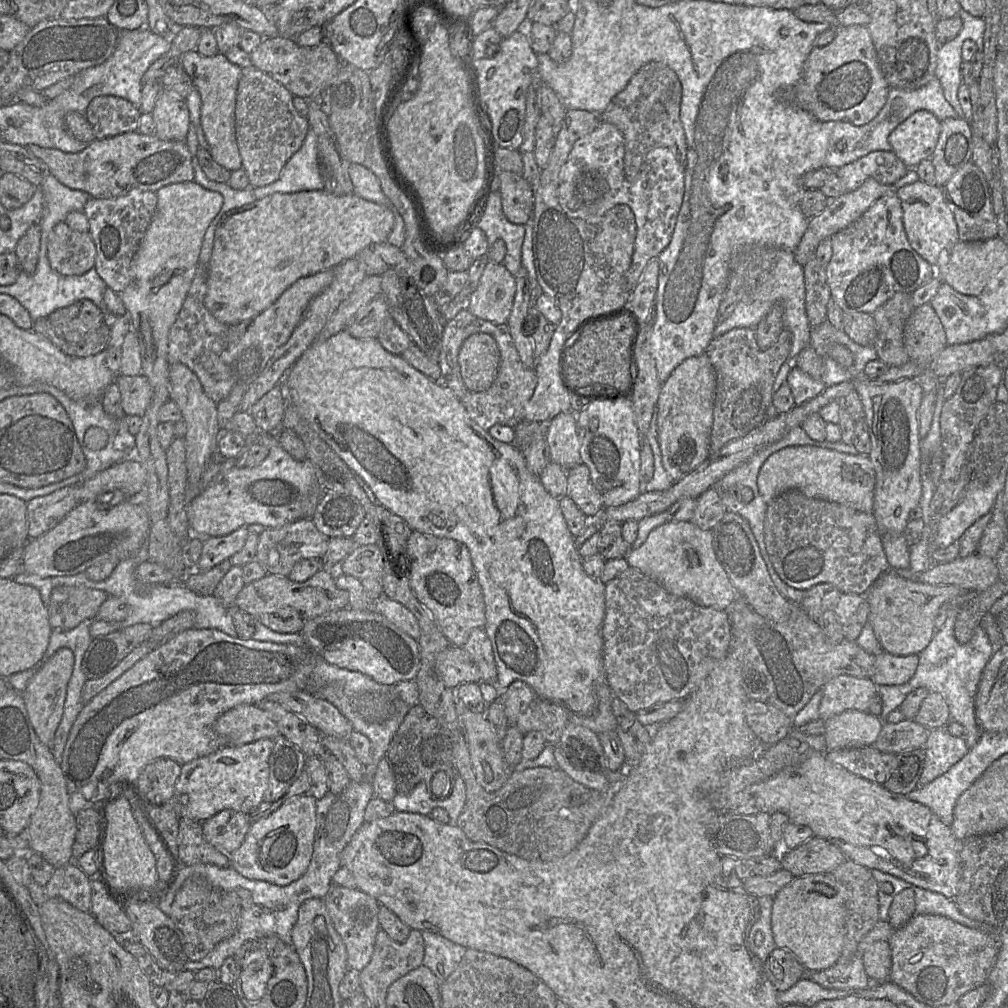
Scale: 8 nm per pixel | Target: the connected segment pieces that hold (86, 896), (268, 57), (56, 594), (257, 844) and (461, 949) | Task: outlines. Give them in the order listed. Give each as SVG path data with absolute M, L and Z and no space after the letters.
M72 861L56 868L44 886L47 898L61 898L82 912L91 909L91 879Z
M280 36L263 38L249 55L253 66L282 84L293 96L302 98L315 97L322 90L329 88L342 62L329 43L302 47L294 39Z
M73 586L55 587L48 605L49 624L54 630L69 631L86 619L97 619L98 610L108 597L106 592L97 589Z
M311 794L291 797L269 816L251 823L242 845L229 855L230 866L245 878L287 886L309 866L315 829L316 799Z
M421 932L425 947L422 965L428 967L439 982L444 982L455 971L467 948L437 933Z

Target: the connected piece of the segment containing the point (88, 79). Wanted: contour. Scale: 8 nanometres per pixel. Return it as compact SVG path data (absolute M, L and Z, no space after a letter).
M147 27L134 30L119 31L118 42L112 55L103 63L84 69L74 76L70 89L59 96L48 99L43 113L52 125L62 126L65 116L70 112L85 115L91 100L97 96L112 95L124 98L137 109L141 104L141 79L149 66L158 58L165 55L171 47L171 37L163 37L151 32Z

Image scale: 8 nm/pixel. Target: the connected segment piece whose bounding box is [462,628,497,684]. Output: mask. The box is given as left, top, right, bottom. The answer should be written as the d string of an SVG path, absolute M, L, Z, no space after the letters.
M483 628L471 631L462 647L476 662L482 677L481 682L494 684L497 681L497 668L494 660L492 643Z

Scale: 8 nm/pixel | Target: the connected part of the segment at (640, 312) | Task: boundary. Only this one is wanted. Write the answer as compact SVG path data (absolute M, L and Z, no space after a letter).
M652 258L647 263L642 272L639 282L633 288L630 296L629 306L632 308L638 318L639 333L640 327L646 326L648 314L654 304L657 291L659 275L658 258Z

